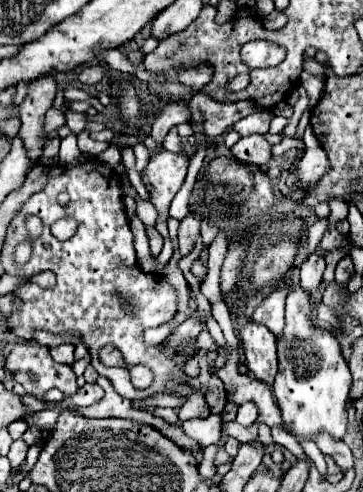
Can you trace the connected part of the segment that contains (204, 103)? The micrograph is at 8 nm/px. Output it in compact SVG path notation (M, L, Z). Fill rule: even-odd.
M198 93L188 102L192 122L196 122L204 136L216 138L222 132L226 132L234 122L240 118L258 112L258 104L247 100L234 102L234 104L222 104L222 101L216 101L212 97Z

